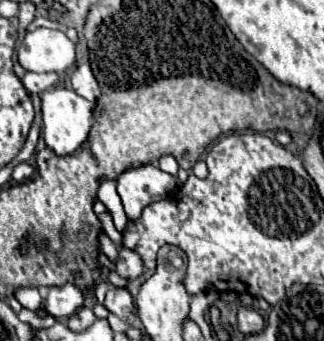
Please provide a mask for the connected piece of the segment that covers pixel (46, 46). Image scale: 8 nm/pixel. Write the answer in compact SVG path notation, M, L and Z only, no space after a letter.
M39 27L25 35L17 57L25 71L63 73L75 63L75 43L63 31Z

